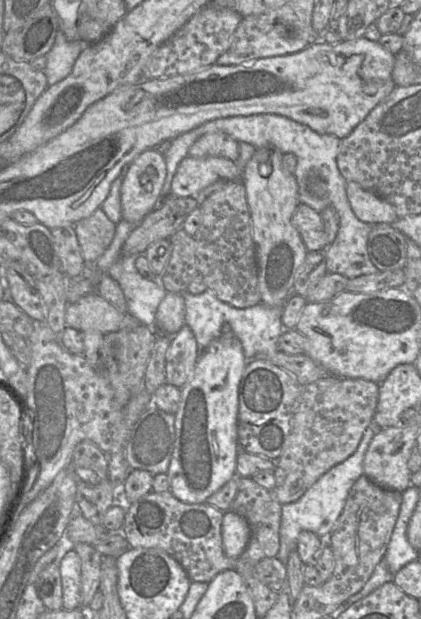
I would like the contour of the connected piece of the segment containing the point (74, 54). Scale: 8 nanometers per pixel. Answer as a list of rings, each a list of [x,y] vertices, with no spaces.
[[[58,31],[54,45],[47,54],[44,70],[49,86],[62,81],[71,73],[84,46],[80,40],[68,41],[65,35]]]

